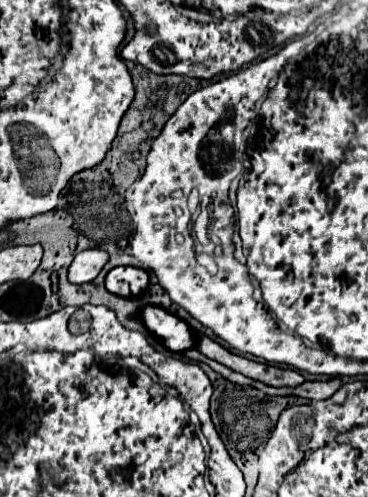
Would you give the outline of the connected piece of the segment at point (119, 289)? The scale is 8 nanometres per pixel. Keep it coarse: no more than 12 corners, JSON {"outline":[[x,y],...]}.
{"outline":[[112,268],[108,292],[134,300],[148,292],[148,272]]}

